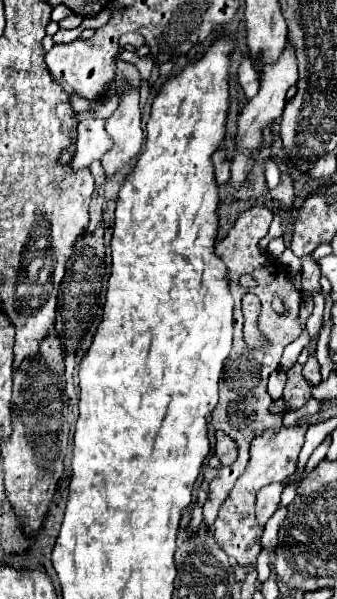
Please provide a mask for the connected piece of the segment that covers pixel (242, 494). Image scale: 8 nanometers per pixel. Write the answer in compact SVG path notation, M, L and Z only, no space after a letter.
M295 422L293 426L281 424L279 430L265 430L265 434L257 436L251 442L251 460L245 472L237 478L233 490L229 492L229 498L221 504L219 516L215 520L215 538L223 546L227 556L237 560L237 564L253 566L261 552L263 528L255 520L255 494L263 486L271 482L281 482L295 472L299 452L305 444L305 432L309 426L311 426L309 422Z

